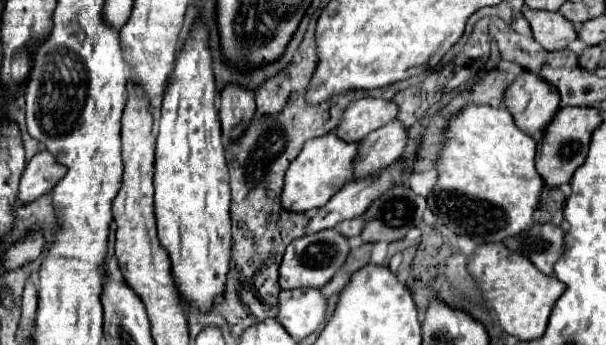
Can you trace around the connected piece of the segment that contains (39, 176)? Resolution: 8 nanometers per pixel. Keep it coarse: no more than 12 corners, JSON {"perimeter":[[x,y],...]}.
{"perimeter":[[40,151],[20,179],[18,203],[28,205],[54,189],[64,169]]}

